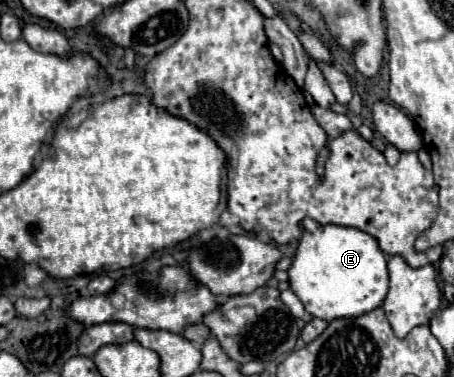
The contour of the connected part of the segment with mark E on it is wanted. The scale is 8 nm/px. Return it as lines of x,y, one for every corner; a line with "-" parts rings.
313,219
303,221
303,237
289,269
291,291
305,309
319,319
349,319
381,307
389,291
385,253
373,235
341,225
321,225

